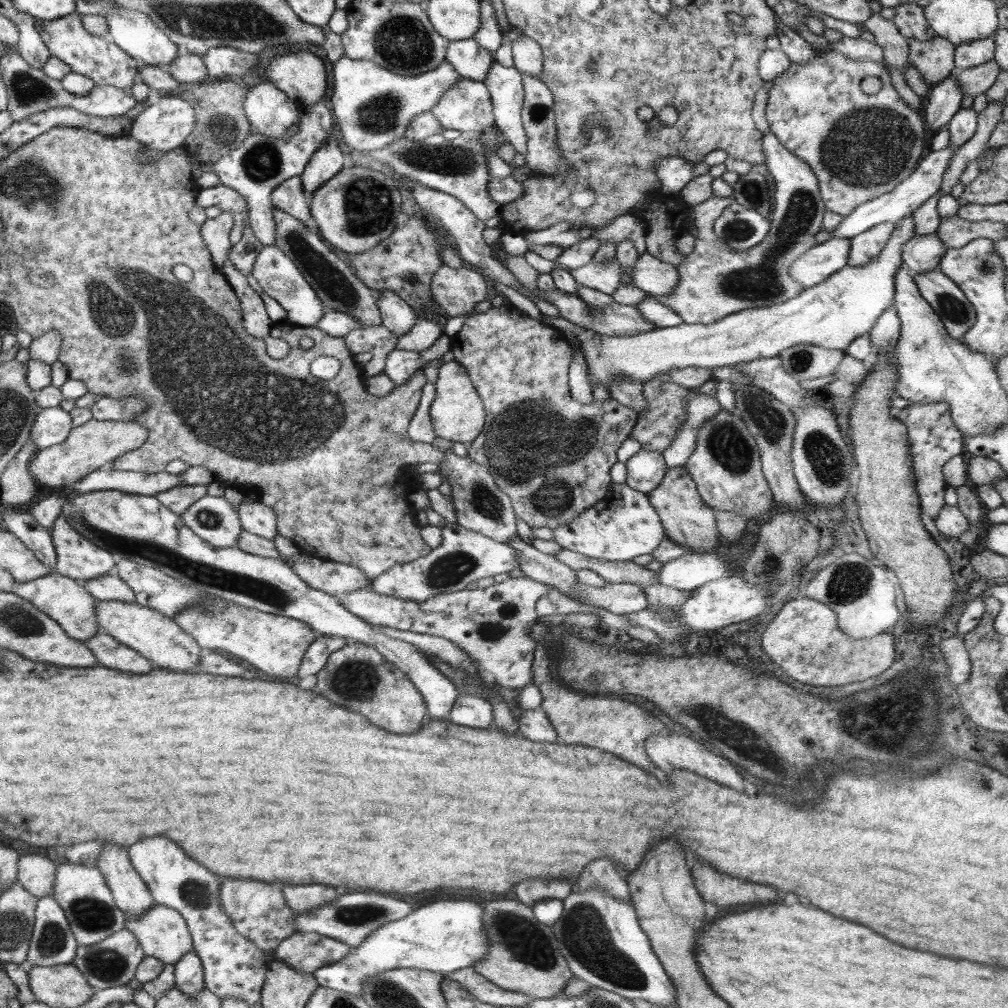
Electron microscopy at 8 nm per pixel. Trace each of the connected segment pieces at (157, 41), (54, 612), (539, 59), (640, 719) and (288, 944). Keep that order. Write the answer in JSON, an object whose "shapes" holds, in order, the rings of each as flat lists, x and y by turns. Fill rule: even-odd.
{"shapes":[[[115,6,104,14,108,21,109,33,105,37,117,44,128,56,135,58,138,62,158,67,168,67,178,56,177,44,174,44,162,30,160,30,143,12,130,10,123,6]],[[52,572,30,582,16,582,12,592,51,616,73,639,84,643,100,630,96,616,96,600,83,585,68,576]],[[521,33,511,45,514,67,520,72,539,78,543,69,543,54,540,45]],[[550,642,540,643,535,648,532,670,534,684,542,693,540,708,553,724,560,744,583,744,609,752,646,772,659,773,657,766,645,751,645,740,651,734,657,734,662,728,668,728,646,709,612,695,588,695,570,687,560,686,556,676,550,674,552,660,548,657,552,651]],[[308,932,308,934,292,934,289,938,284,939,282,943,275,949,275,960,289,964,298,972,314,972,317,968,332,964,342,960,350,953,350,946,340,943,338,940,321,936,316,932]]]}

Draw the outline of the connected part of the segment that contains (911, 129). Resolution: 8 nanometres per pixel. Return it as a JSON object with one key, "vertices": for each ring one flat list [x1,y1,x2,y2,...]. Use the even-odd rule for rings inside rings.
{"vertices":[[832,48,816,51,811,60,808,62,791,62,786,72,782,73,778,78,773,80,774,86,770,89,765,117,767,118,770,131,778,137,778,140,788,149,794,156,808,163,814,171,818,179,820,196,825,204,825,210,836,212,842,216,848,216,857,206,864,204,869,200,874,200,882,194,893,191,896,185,900,185,900,181,908,178,910,173,916,168,918,161,921,159,922,150,926,146,926,122,923,120,923,115,920,110,914,110,908,106,903,98,898,94,898,91,892,85,890,72,883,64,861,58,860,60,852,60,849,56,845,56],[867,76,877,76,882,82,882,87,876,94,866,94,860,87,860,82]]}

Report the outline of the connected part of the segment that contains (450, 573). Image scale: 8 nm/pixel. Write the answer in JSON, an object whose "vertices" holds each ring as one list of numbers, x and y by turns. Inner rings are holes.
{"vertices":[[458,522,446,523,446,527,441,529,441,533,443,539,440,546,432,548,426,556,391,566,386,572,379,574,371,581,371,587,376,592,392,594,400,599,426,602,426,600,432,599,434,595,464,590,474,580,504,574,504,572,510,572,517,568,517,552,508,543,496,542,496,540,492,540,479,532,464,528]]}

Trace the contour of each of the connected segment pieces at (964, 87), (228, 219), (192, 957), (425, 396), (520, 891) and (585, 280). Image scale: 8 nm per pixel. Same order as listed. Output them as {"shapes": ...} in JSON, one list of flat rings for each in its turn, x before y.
{"shapes":[[[992,60,984,64,954,70,955,78,959,82,963,96,976,96,985,93,994,84,997,74,1001,71,1000,65]],[[222,212,216,218,208,218,201,226,200,234,215,265,219,268,227,262,231,250,228,234,234,224,234,217,230,213]],[[191,950,174,965,174,986,186,996,197,996,205,988,203,966,200,957]],[[427,383,422,388,421,400,407,430,408,436,416,442,432,444,434,440,441,440,435,435,432,419,429,415,429,410,435,395,434,385]],[[528,878,514,888,516,900,532,907,534,903,546,899,564,900,572,891,572,884,568,880,540,880]],[[616,259,606,261,606,263,590,261,586,263,586,266,568,270,568,272,575,278,577,284,608,295,611,295,619,287,621,276,625,273]]]}

